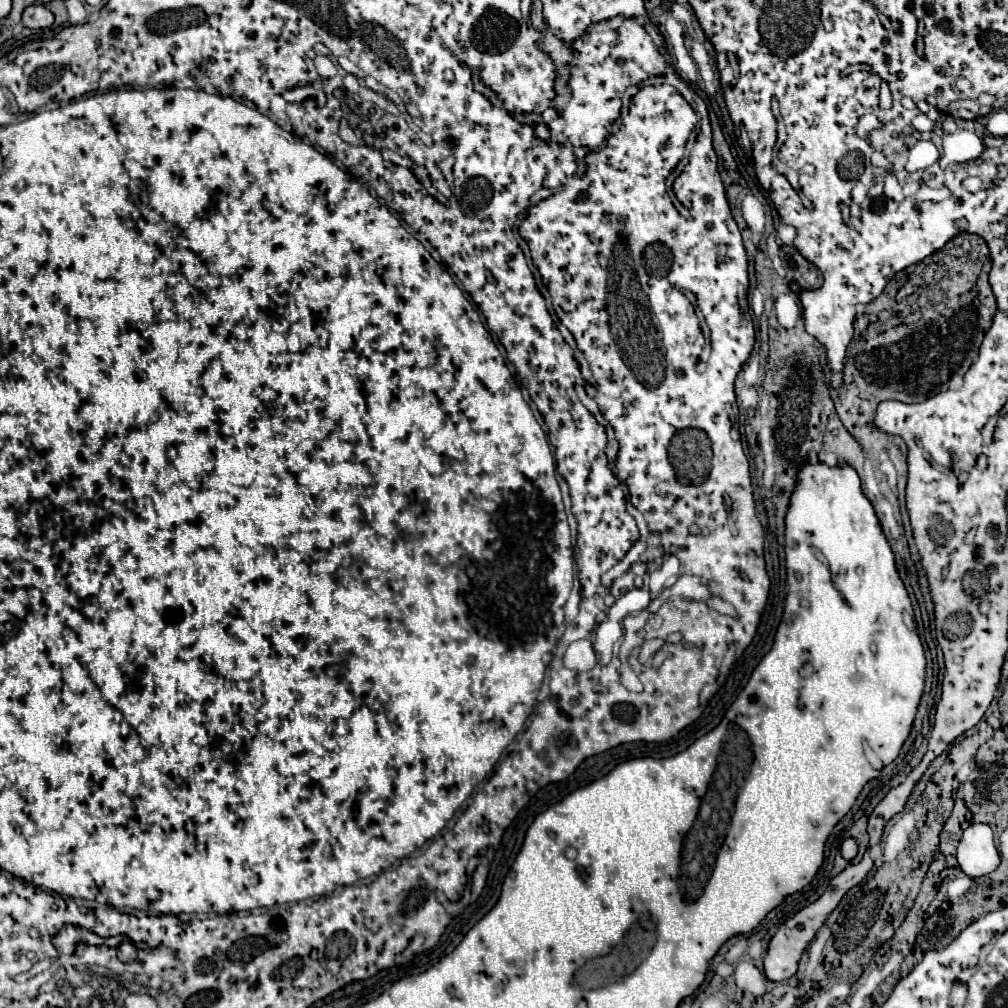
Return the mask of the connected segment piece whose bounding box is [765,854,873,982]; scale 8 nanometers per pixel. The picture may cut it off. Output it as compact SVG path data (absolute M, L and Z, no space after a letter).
M869 854L863 856L863 860L859 864L851 864L847 866L843 872L839 872L831 884L827 886L827 890L821 894L821 898L809 906L805 906L803 910L799 910L795 916L791 916L789 920L785 920L785 926L787 926L787 932L791 934L783 934L783 924L779 926L779 930L775 932L775 936L771 938L769 942L769 948L767 948L767 956L765 956L765 976L773 982L781 982L781 980L787 980L791 978L795 972L797 972L797 964L801 960L801 954L803 950L807 948L807 944L815 938L815 932L823 926L823 922L827 920L827 916L837 908L837 904L841 902L841 898L855 886L859 884L867 872L873 868L873 860Z

